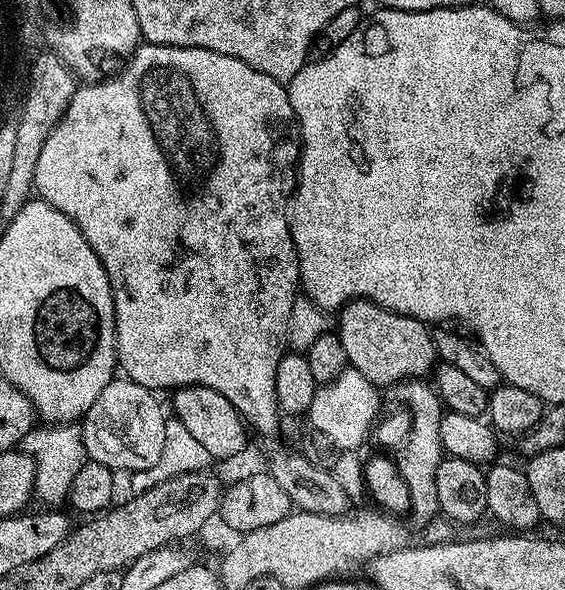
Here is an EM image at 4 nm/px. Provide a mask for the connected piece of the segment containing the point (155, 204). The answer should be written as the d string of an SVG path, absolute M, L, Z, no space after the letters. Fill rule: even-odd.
M141 44L123 63L122 75L116 81L110 79L104 86L81 85L77 89L66 112L58 120L50 136L46 136L46 144L42 144L42 152L38 155L38 168L34 168L35 193L43 201L58 208L58 212L74 220L74 224L80 229L82 236L86 236L90 248L94 248L106 268L116 313L116 360L123 377L129 378L134 384L142 384L153 392L172 392L185 386L214 388L214 392L222 392L222 396L226 396L226 400L234 404L245 423L251 427L253 425L262 434L274 433L282 421L278 392L274 392L274 380L278 373L278 360L282 360L282 356L289 349L290 308L294 308L294 300L301 289L300 261L290 232L288 208L282 204L280 198L266 198L264 190L266 168L260 168L260 164L266 164L264 160L268 152L269 137L263 123L271 120L275 123L291 123L293 118L287 85L266 76L266 72L258 72L258 68L250 68L250 64L242 64L242 60L234 56L210 52L206 48ZM224 140L228 144L226 164ZM222 180L226 180L226 200L222 200ZM240 184L246 188L246 194L240 194Z

